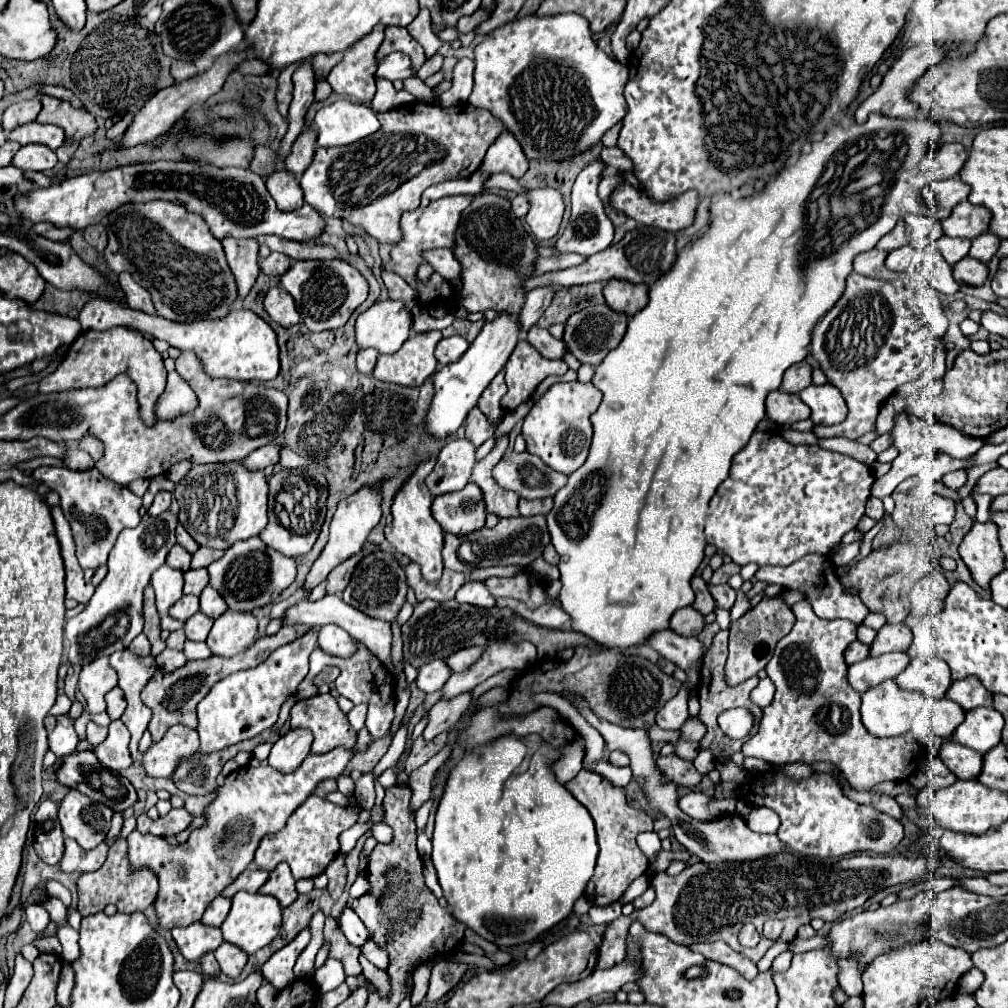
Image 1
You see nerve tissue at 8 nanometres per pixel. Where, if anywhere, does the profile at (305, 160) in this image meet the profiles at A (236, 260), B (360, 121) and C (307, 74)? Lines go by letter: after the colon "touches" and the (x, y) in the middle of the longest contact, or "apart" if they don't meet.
A: apart
B: touches (317, 135)
C: touches (291, 145)

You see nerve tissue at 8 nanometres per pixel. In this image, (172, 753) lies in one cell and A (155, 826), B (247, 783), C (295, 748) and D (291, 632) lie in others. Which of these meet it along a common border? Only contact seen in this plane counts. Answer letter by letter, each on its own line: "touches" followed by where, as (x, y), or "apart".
A: apart
B: apart
C: apart
D: touches (174, 725)

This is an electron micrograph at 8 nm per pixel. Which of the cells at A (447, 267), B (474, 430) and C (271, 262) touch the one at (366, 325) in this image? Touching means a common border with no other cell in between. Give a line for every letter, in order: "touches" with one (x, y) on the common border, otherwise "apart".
A: apart
B: apart
C: apart

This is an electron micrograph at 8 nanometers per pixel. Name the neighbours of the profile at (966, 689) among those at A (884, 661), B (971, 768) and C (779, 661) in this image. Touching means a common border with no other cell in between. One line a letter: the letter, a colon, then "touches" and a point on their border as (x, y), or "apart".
A: apart
B: apart
C: touches (956, 703)

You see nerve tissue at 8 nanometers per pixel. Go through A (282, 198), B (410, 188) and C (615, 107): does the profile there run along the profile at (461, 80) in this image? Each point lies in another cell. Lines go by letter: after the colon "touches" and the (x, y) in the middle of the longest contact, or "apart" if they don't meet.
A: apart
B: touches (450, 105)
C: touches (473, 79)

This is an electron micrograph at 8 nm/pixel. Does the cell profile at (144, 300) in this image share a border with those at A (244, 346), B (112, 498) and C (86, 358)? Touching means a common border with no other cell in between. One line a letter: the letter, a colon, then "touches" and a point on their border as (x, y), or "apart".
A: touches (139, 309)
B: apart
C: apart

